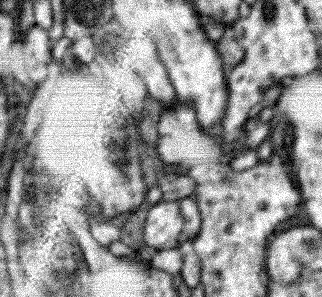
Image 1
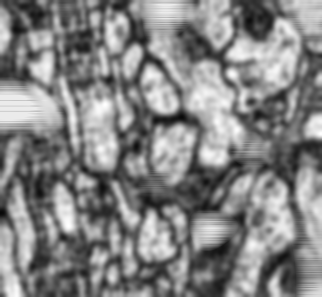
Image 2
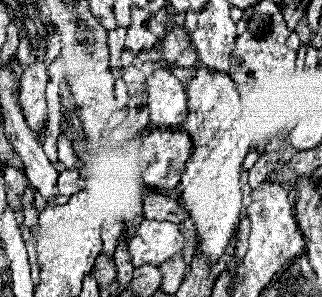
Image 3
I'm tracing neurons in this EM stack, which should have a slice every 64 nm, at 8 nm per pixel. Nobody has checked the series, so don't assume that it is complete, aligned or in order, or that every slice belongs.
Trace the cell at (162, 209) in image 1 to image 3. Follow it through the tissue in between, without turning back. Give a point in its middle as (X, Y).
(158, 241)

